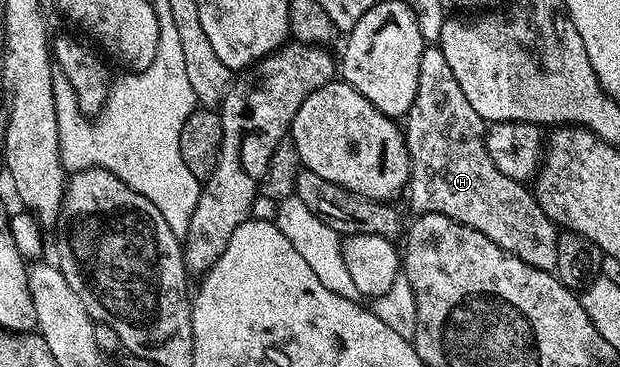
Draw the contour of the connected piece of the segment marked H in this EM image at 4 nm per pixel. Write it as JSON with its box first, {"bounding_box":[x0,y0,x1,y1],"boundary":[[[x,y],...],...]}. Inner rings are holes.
{"bounding_box":[404,45,560,271],"boundary":[[[427,45],[420,57],[420,81],[416,85],[416,101],[412,101],[410,111],[404,117],[404,134],[406,148],[410,158],[410,181],[408,196],[418,215],[440,213],[444,217],[452,217],[452,221],[466,223],[472,229],[484,233],[500,249],[516,256],[520,261],[532,265],[541,271],[554,271],[558,260],[556,245],[560,234],[559,228],[535,203],[529,186],[516,182],[512,177],[504,177],[500,169],[496,169],[492,157],[488,157],[486,148],[487,124],[472,109],[468,97],[460,90],[460,84],[448,66],[444,53],[436,45]]]}

